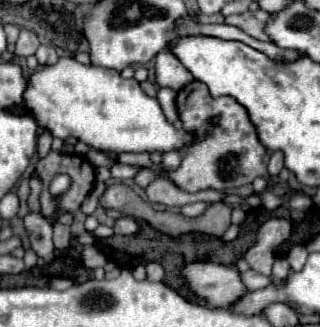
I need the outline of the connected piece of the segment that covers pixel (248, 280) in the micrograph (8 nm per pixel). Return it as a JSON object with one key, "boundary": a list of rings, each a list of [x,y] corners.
{"boundary":[[[249,269],[245,273],[239,273],[239,275],[241,275],[241,281],[243,281],[243,285],[247,289],[261,289],[261,287],[267,287],[271,283],[269,277],[265,277],[265,275],[261,275],[261,273],[253,271],[253,269]]]}

